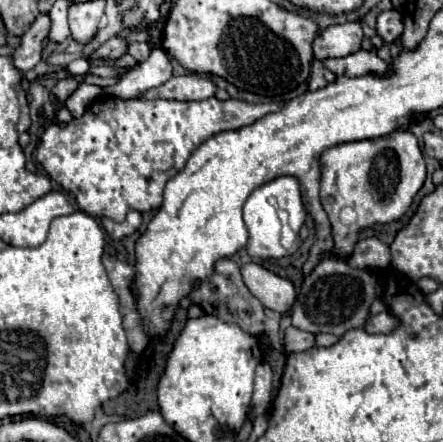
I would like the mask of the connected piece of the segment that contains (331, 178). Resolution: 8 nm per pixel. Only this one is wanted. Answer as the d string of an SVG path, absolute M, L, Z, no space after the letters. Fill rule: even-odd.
M396 130L374 140L332 146L320 156L320 168L320 202L334 228L334 254L342 258L350 256L354 250L360 230L372 228L374 224L390 224L400 220L412 206L414 196L426 180L426 164L418 140L406 130ZM344 206L356 210L358 222L354 226L340 222L338 214Z

